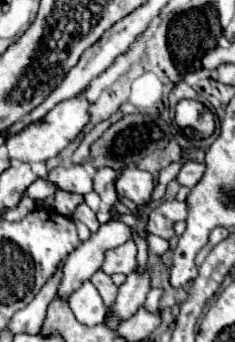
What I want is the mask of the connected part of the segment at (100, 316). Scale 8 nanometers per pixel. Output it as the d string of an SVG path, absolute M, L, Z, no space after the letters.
M84 281L72 293L68 297L68 303L70 303L76 319L84 325L98 325L106 317L106 309L104 309L104 303L100 299L100 293L90 281Z

